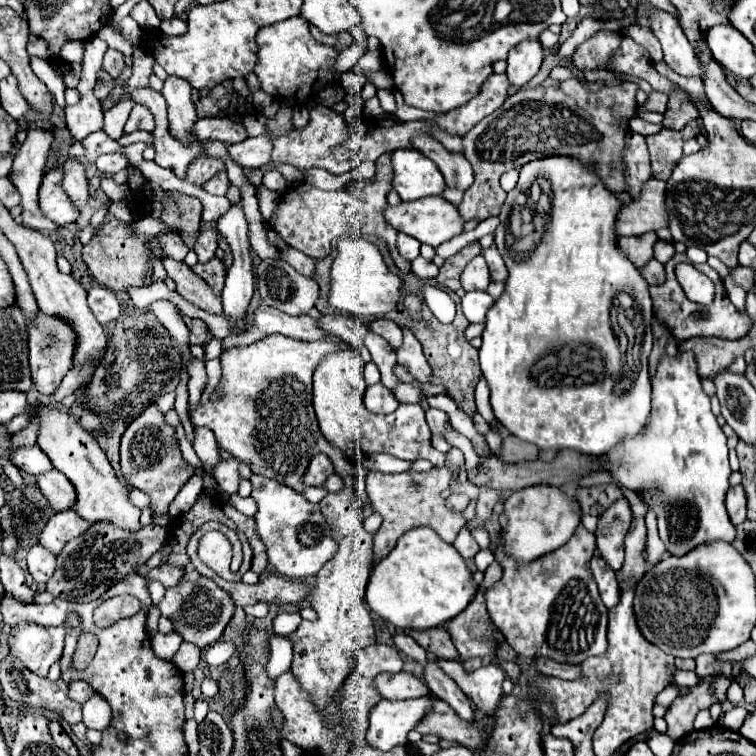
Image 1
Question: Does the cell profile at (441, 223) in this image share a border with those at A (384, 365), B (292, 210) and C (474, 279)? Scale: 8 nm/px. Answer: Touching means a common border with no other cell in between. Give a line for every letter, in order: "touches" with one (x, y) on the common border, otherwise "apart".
A: apart
B: touches (386, 221)
C: apart

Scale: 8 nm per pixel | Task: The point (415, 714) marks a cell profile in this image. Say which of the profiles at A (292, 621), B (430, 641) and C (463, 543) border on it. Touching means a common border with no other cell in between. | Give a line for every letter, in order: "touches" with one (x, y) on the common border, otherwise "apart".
A: apart
B: apart
C: apart

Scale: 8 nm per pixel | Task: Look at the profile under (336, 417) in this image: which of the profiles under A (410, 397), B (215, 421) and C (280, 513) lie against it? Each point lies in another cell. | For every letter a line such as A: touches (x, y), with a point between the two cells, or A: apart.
A: touches (409, 403)
B: touches (312, 400)
C: apart

